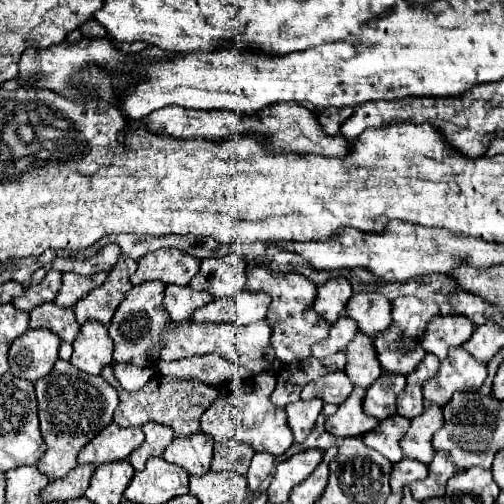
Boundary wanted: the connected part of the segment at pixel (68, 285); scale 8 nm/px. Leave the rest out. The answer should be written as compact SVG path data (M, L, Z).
M67 272L61 276L63 282L61 282L61 290L57 292L53 304L57 306L63 306L63 308L71 308L75 306L83 296L87 296L91 290L99 288L105 278L107 278L107 272L97 272L93 276L79 276L79 274L73 274L73 272Z

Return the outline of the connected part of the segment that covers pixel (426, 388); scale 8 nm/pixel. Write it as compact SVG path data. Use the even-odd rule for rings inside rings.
M459 346L449 350L437 374L423 384L423 396L437 406L445 406L455 392L477 392L485 378L487 366Z

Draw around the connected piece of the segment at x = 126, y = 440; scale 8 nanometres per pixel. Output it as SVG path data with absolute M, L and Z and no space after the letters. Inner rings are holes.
M115 422L107 426L81 454L77 456L79 464L103 464L113 460L125 460L133 450L143 442L141 428L121 428Z

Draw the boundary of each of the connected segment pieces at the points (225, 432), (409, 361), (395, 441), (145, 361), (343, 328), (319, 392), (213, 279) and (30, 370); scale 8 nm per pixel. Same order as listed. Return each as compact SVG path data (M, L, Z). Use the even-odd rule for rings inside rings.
M261 372L251 380L243 380L241 384L229 384L221 390L219 398L205 410L201 416L201 430L213 436L215 442L225 442L235 438L237 442L249 444L255 452L269 452L273 456L281 456L293 444L293 432L287 424L287 414L283 408L271 404L271 388L275 384L275 376L269 372ZM263 380L269 380L263 384Z
M401 296L393 300L393 322L389 330L383 330L381 334L375 336L375 348L377 348L381 368L395 374L409 374L417 370L417 366L425 358L425 350L421 348L421 344L405 344L405 342L421 338L427 322L437 314L439 314L439 308L435 302L423 302L415 296Z
M393 414L389 418L381 420L379 426L377 426L377 430L371 430L369 434L365 434L363 442L369 448L377 450L379 454L383 454L387 460L391 460L395 464L395 462L399 462L403 458L399 440L409 430L409 424L411 424L409 418L399 416L399 414Z
M143 282L139 286L133 286L121 306L117 308L111 324L109 324L109 336L115 344L113 358L115 362L127 362L133 366L147 366L155 368L159 362L159 348L161 348L161 332L169 324L169 314L165 314L163 306L163 282Z
M341 316L331 326L329 336L311 346L311 354L315 358L325 358L325 356L331 356L335 352L343 352L355 334L357 334L357 322L353 322L353 318L349 318L349 316Z
M331 372L327 376L321 376L319 380L313 380L303 388L301 398L321 398L327 404L339 406L345 402L345 398L351 394L353 384L343 372Z
M229 254L225 258L203 260L189 286L195 290L207 290L215 298L223 298L239 292L245 286L245 280L247 262L239 254Z
M49 328L29 330L9 348L9 372L29 382L47 376L57 360L61 340Z

